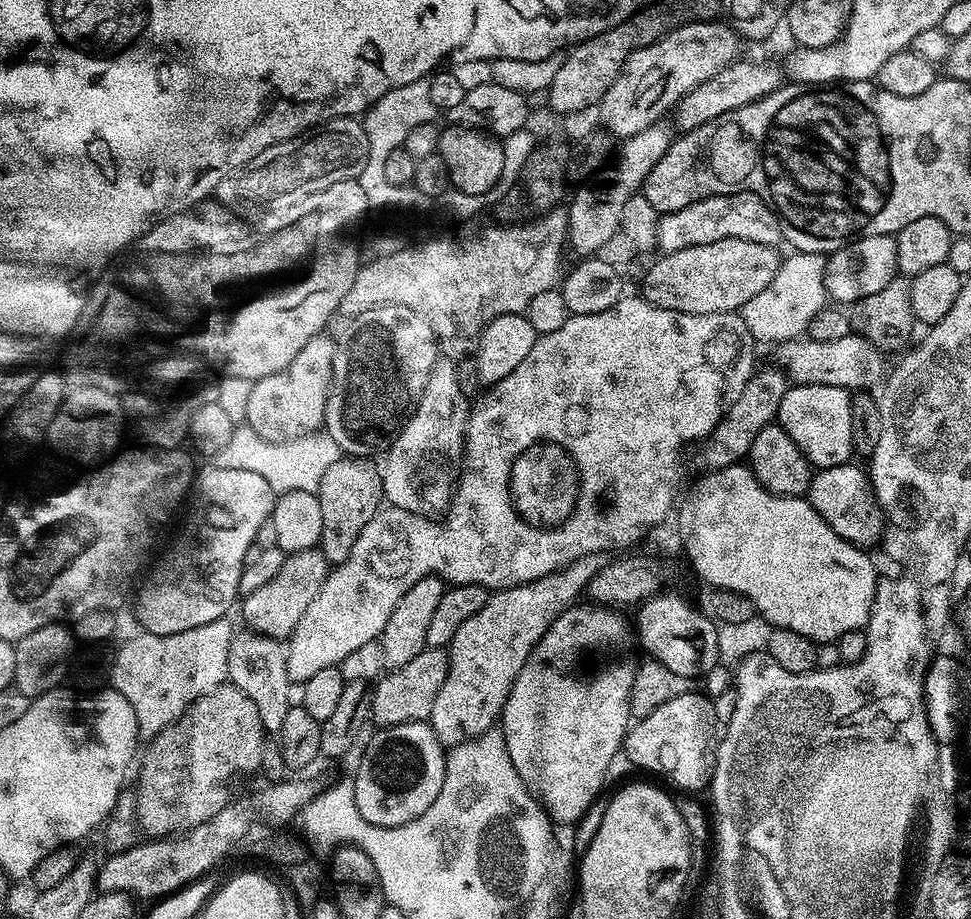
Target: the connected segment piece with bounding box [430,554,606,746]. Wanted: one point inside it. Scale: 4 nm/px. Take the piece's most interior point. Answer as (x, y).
(488, 652)

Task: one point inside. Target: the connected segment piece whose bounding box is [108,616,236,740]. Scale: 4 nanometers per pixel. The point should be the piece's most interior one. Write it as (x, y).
(160, 676)

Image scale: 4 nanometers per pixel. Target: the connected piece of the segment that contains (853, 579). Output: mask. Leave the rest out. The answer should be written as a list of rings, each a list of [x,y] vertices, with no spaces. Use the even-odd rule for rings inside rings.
[[[740,466],[727,468],[726,470],[722,470],[720,474],[714,474],[710,478],[706,478],[701,484],[695,485],[691,491],[692,493],[688,496],[688,505],[684,508],[685,545],[683,544],[683,547],[686,549],[688,555],[691,556],[692,561],[698,566],[700,573],[704,575],[705,581],[732,586],[738,590],[742,590],[746,594],[750,594],[750,598],[756,607],[756,612],[759,615],[764,615],[769,620],[769,625],[772,628],[798,630],[798,634],[806,634],[806,638],[814,638],[814,642],[818,645],[834,644],[846,634],[867,629],[868,619],[872,617],[872,611],[876,605],[878,586],[880,585],[881,565],[878,563],[873,549],[871,552],[865,543],[851,540],[849,536],[838,534],[838,530],[834,530],[826,521],[818,518],[818,514],[814,514],[814,510],[803,498],[771,496],[762,490],[758,490],[755,481]]]

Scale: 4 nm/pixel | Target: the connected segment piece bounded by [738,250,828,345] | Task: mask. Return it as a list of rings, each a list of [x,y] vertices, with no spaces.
[[[795,251],[787,255],[785,265],[769,289],[762,290],[755,298],[743,304],[738,316],[755,343],[765,345],[779,339],[803,335],[807,323],[817,312],[827,307],[822,287],[826,254]]]

